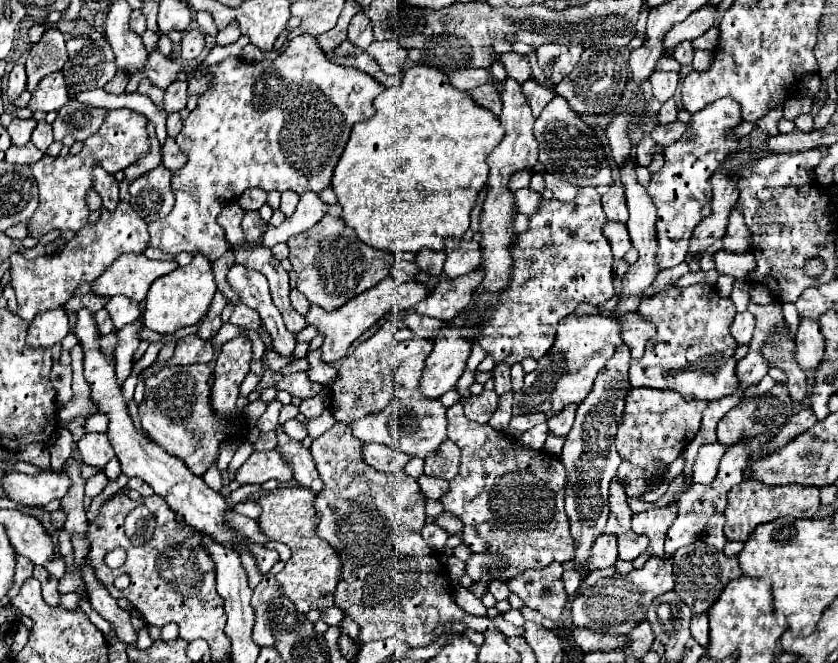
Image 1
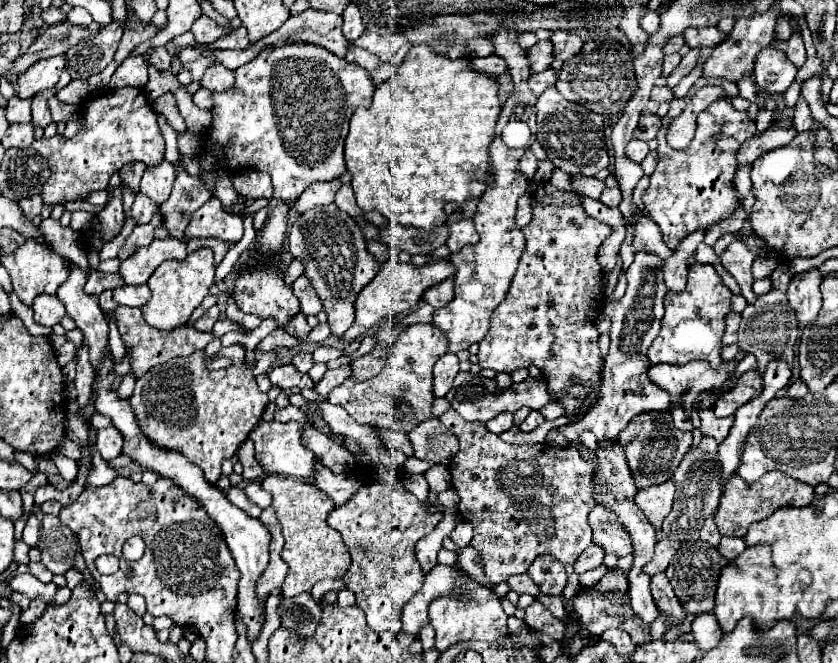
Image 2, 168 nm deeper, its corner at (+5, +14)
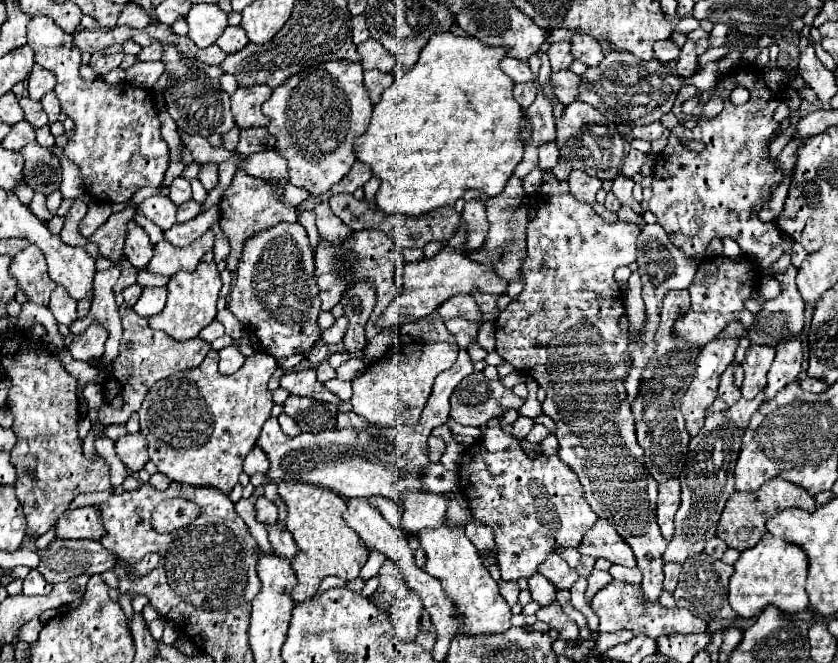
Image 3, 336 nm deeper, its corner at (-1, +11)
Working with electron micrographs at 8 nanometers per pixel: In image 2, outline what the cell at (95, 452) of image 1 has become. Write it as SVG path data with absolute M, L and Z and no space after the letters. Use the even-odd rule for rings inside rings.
M116 427L100 429L100 431L98 431L98 441L96 441L96 445L98 445L100 455L102 455L106 461L110 461L110 459L122 455L124 437L122 437L122 433L120 433Z

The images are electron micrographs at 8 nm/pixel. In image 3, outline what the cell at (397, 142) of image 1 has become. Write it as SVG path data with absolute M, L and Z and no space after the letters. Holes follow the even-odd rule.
M442 32L430 38L430 44L420 52L418 64L394 78L392 86L382 92L366 132L354 140L356 158L370 166L372 176L380 180L376 192L380 210L386 214L422 218L430 210L454 206L454 202L470 188L478 188L486 196L498 196L504 190L506 180L512 176L524 154L518 136L522 128L522 108L512 98L514 82L498 66L504 56L506 48L486 46L472 36Z

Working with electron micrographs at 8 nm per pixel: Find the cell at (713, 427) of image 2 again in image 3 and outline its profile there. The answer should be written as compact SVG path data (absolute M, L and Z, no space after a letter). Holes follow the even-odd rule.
M764 392L758 394L754 400L744 400L740 398L734 406L730 406L728 410L724 410L724 416L728 420L732 420L740 430L746 428L746 424L750 422L750 416L758 410L758 406L764 402Z

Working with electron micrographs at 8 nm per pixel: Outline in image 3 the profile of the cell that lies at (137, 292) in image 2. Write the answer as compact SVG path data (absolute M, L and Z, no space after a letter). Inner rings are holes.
M146 286L138 298L138 302L132 306L134 312L138 316L154 316L158 312L162 312L164 304L166 304L166 288L156 288L156 286Z

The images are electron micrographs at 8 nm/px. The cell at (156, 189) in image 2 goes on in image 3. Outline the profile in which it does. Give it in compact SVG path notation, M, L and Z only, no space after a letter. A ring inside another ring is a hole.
M178 176L178 178L174 178L172 180L172 184L168 186L168 198L176 204L176 206L180 206L180 204L184 204L186 200L190 200L192 198L192 190L190 190L190 182L184 178L184 176Z

